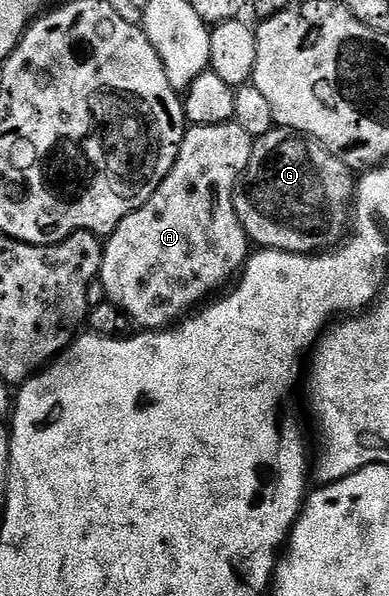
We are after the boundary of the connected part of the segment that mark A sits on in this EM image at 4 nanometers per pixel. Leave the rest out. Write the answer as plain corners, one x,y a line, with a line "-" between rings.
236,122
216,124
215,126
190,127
179,146
179,154
175,158
175,166
171,166
167,178
163,178
163,182
155,190
155,194
151,194
151,198
147,198
147,202
143,206
139,206
134,212
127,214
127,218
123,218
123,222
119,222
117,229
104,241
105,253
101,259
101,275
99,279
103,284
103,289
106,291
108,303
122,308
132,318
134,325
140,326
145,330
160,330
178,323
182,318
190,315
202,302
208,301
210,299
209,292
214,291
213,293
216,293
218,290
224,289
245,267
245,262
251,255
251,241
235,214
233,185
242,172
245,171
247,162
251,162
251,150
253,149
254,139
254,136
247,134
247,130
243,130
243,126
239,126

